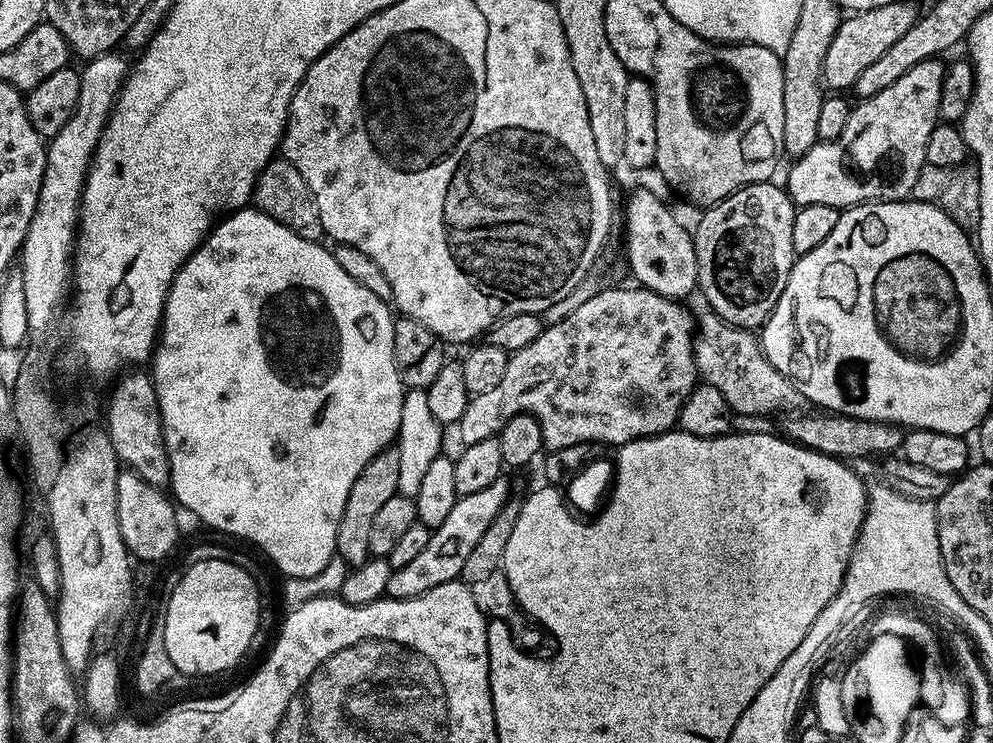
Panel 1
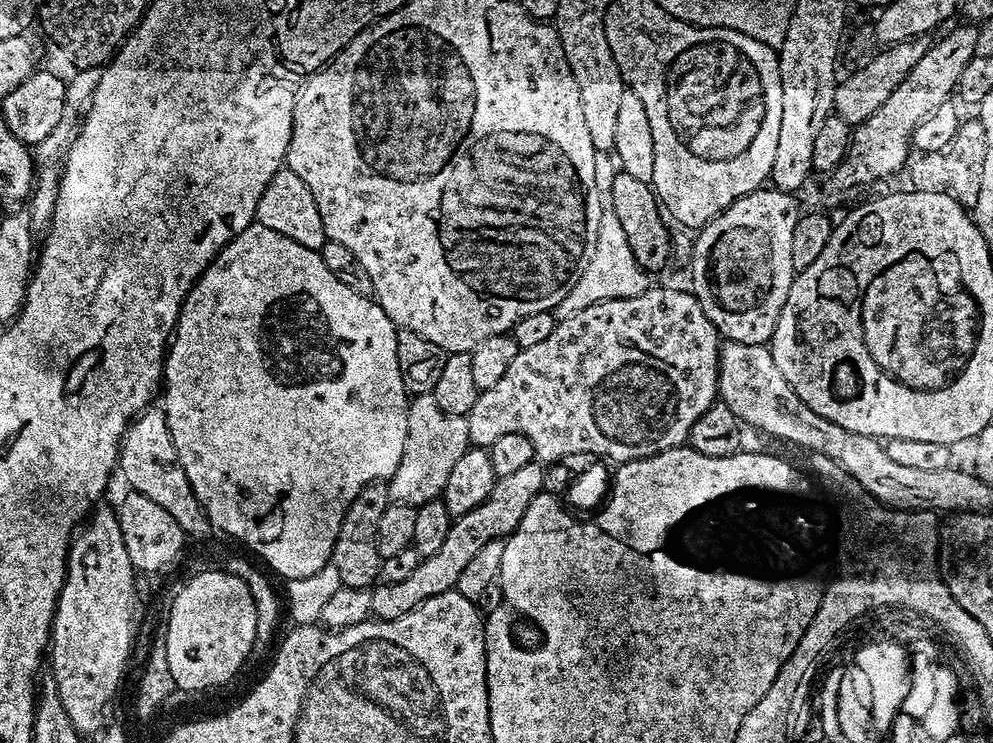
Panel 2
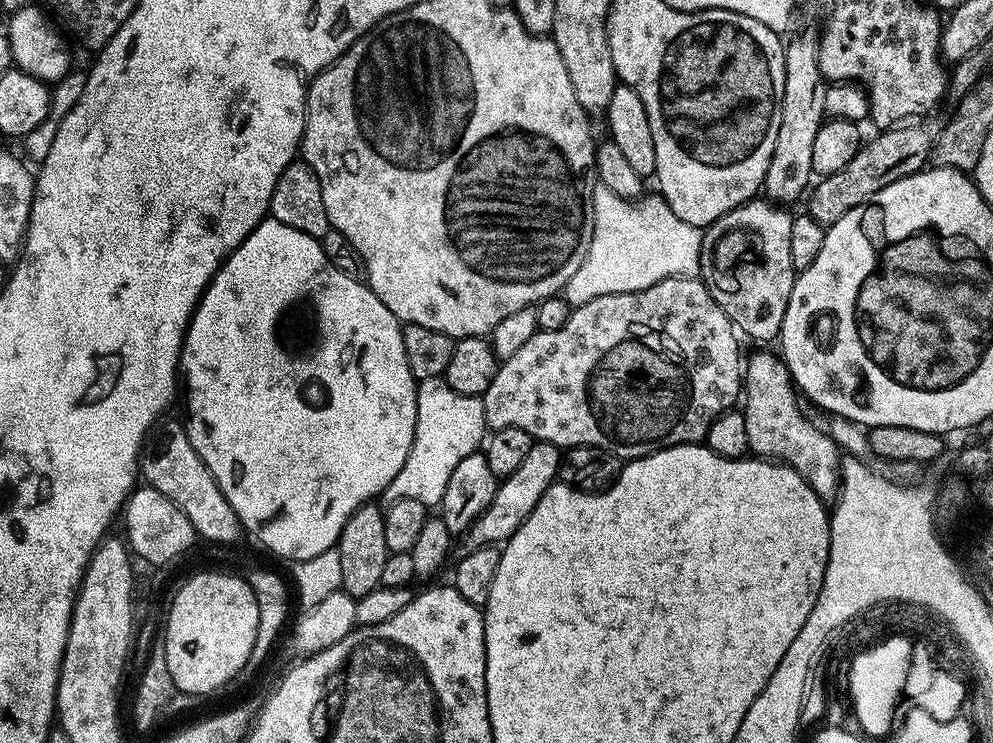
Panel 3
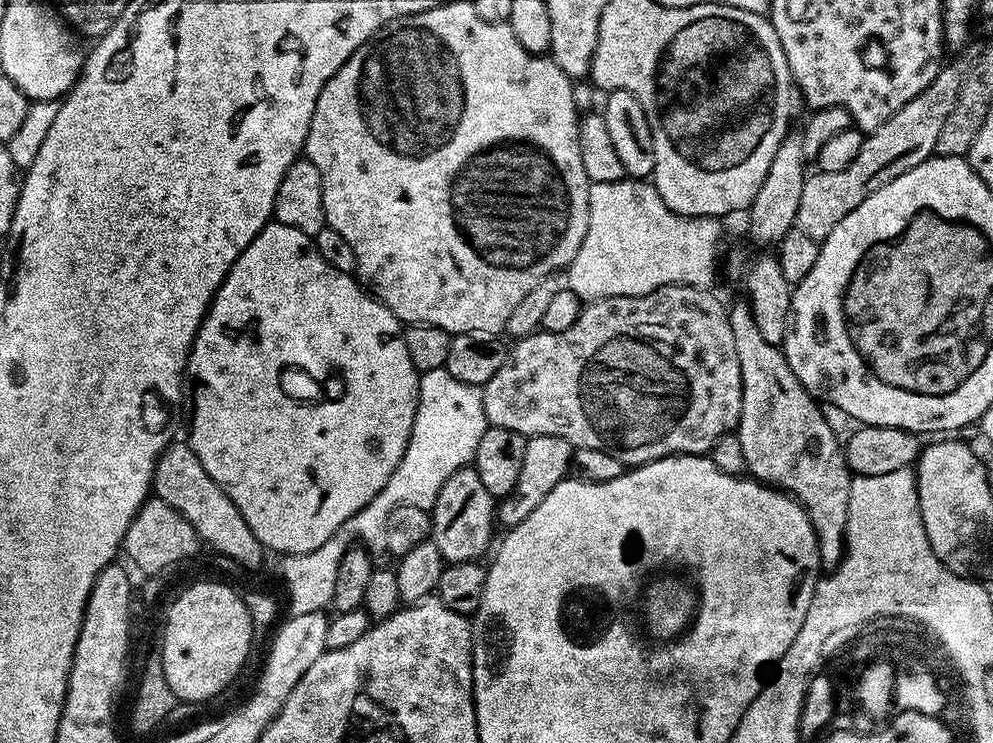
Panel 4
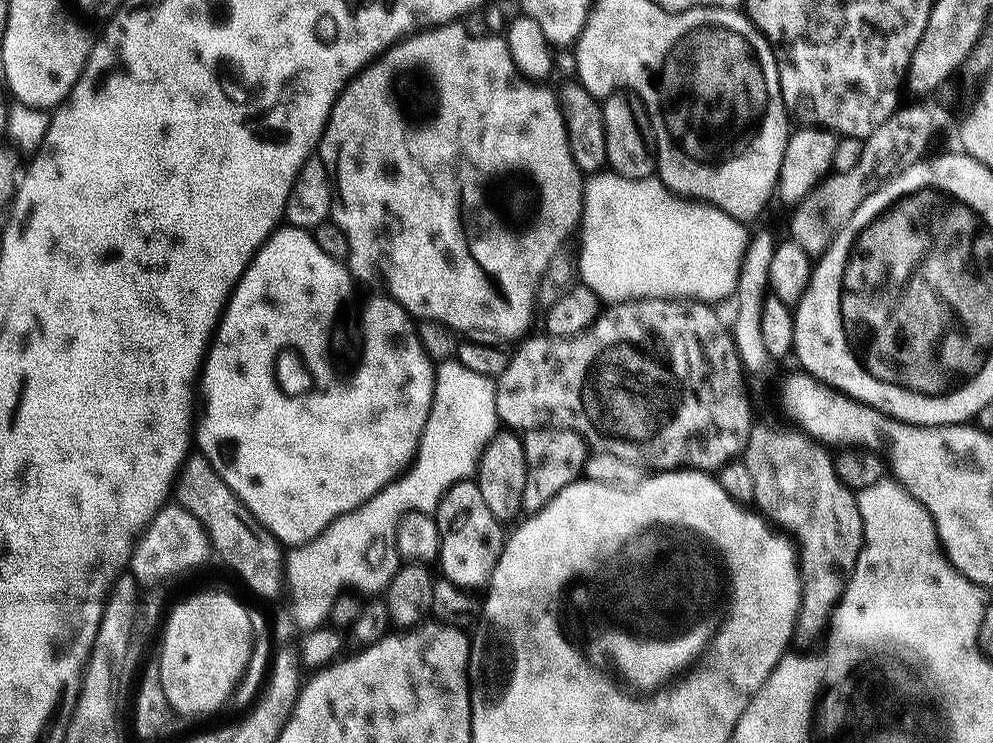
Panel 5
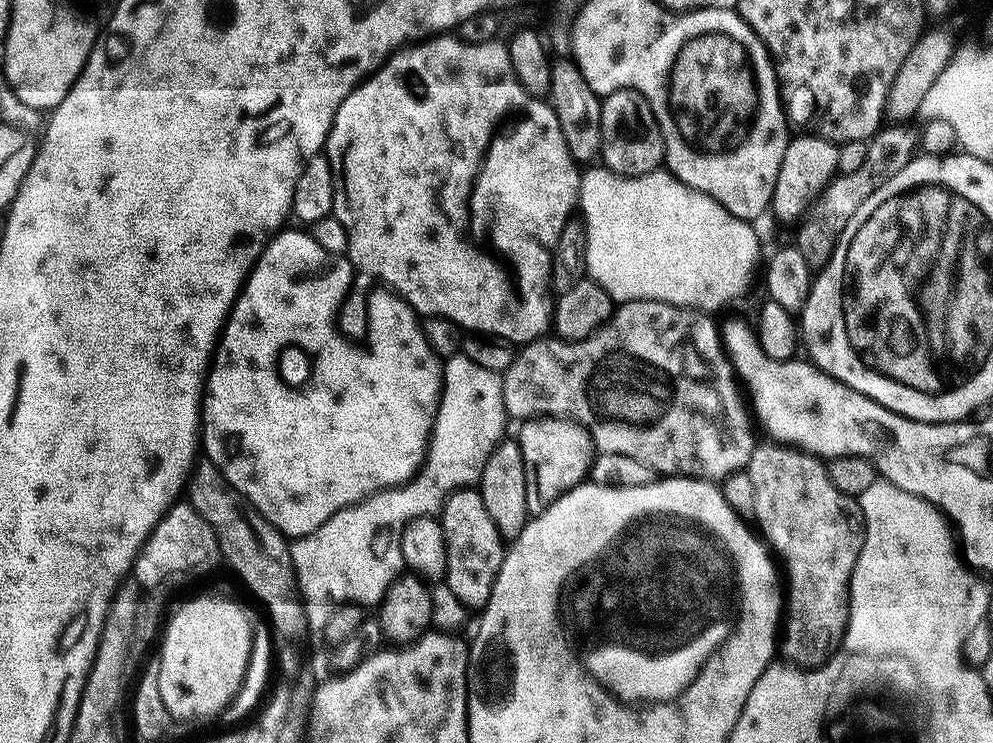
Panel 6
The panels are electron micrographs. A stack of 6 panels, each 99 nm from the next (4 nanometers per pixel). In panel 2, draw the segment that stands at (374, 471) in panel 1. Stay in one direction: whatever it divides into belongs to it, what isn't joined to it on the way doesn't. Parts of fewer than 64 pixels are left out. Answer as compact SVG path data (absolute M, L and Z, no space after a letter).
M371 480L359 491L344 512L339 534L336 535L332 563L339 572L341 583L346 588L371 587L380 575L382 559L377 550L377 524L390 503L388 483L383 480Z

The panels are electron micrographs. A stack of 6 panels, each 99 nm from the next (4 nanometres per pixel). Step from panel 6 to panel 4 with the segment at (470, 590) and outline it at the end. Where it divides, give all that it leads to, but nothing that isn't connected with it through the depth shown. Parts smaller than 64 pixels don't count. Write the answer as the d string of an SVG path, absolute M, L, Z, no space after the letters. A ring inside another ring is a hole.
M475 467L459 468L438 490L438 498L430 509L432 535L430 539L442 550L442 558L448 564L461 564L487 557L492 544L492 523L498 520L498 504L486 490L482 478L478 478ZM492 544L492 545L491 545ZM488 547L489 552L488 552ZM488 552L488 553L487 553Z

